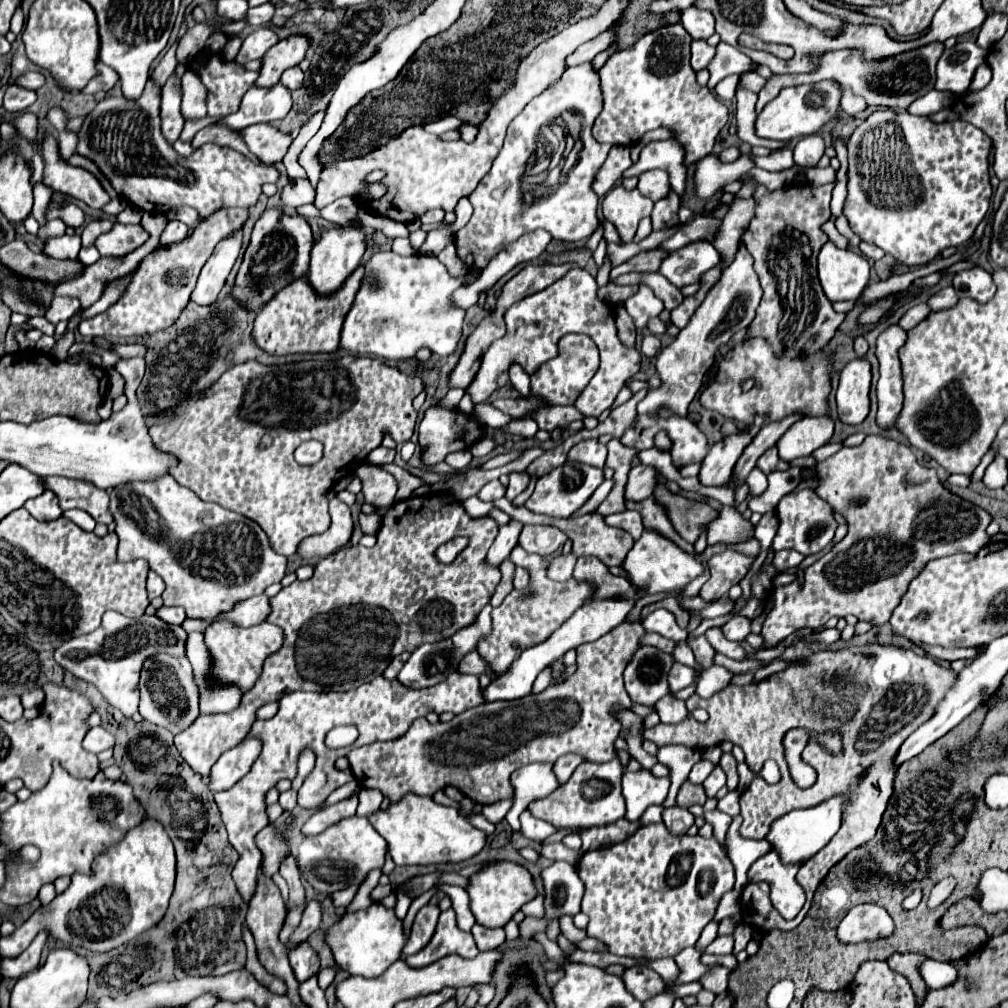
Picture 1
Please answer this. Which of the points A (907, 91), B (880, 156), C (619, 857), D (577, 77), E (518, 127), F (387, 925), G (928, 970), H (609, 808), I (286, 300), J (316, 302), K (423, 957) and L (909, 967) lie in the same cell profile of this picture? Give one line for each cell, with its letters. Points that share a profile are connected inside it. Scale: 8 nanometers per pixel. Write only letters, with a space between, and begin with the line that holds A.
A
B
C
D E
F
G
H
I J
K
L

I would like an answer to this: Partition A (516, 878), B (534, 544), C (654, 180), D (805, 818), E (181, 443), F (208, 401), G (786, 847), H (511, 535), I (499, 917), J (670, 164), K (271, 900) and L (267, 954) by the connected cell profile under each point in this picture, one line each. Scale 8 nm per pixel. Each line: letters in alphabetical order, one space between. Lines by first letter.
A I
B
C
D G
E F
H
J
K L

